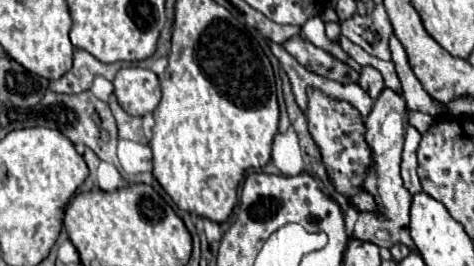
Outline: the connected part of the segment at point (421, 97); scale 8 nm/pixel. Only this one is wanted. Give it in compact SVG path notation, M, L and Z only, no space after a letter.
M389 38L389 50L391 50L391 62L395 64L397 76L403 84L403 96L407 102L409 110L421 110L427 112L431 116L443 114L447 112L447 108L443 104L437 104L431 100L431 96L423 90L421 82L415 78L409 62L407 62L407 54L403 54L403 46L397 38Z

